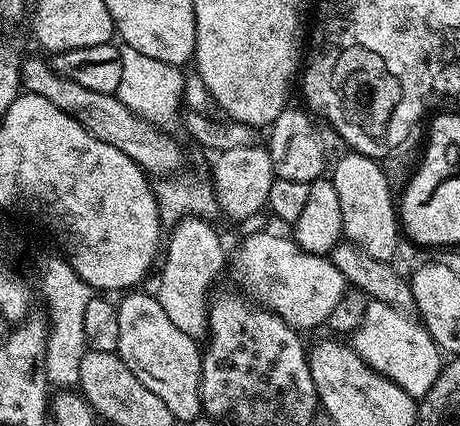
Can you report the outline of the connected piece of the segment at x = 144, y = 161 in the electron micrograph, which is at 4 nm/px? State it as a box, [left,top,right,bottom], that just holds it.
[20,56,185,179]

